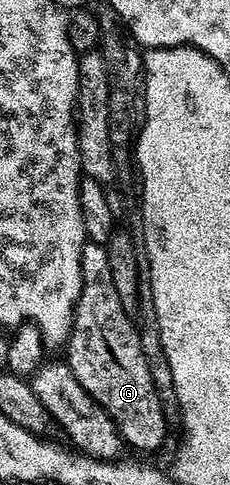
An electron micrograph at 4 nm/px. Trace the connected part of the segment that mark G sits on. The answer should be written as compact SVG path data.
M86 242L82 247L82 292L64 359L76 381L109 413L123 440L138 451L154 451L165 441L168 424L138 332L135 320L120 301L120 293L116 293L105 246Z

